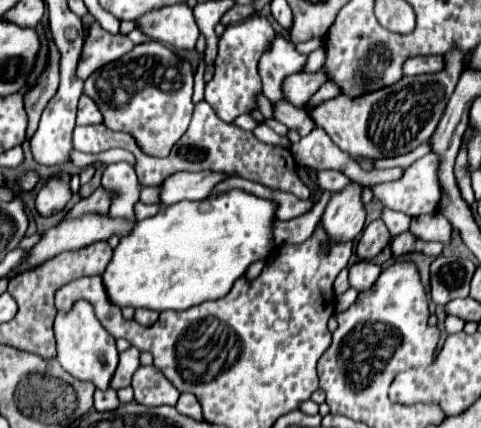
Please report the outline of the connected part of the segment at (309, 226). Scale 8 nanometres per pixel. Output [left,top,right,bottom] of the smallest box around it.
[273,190,331,246]

